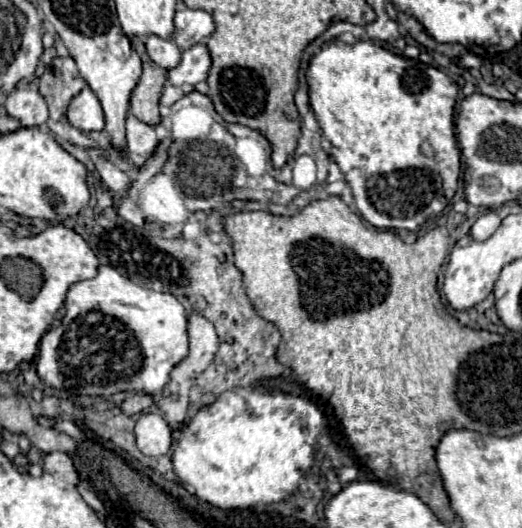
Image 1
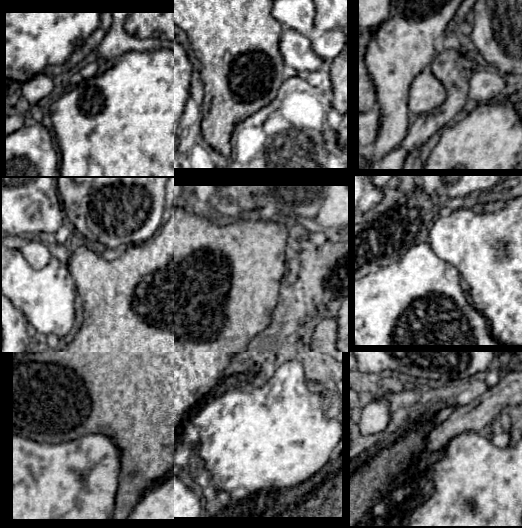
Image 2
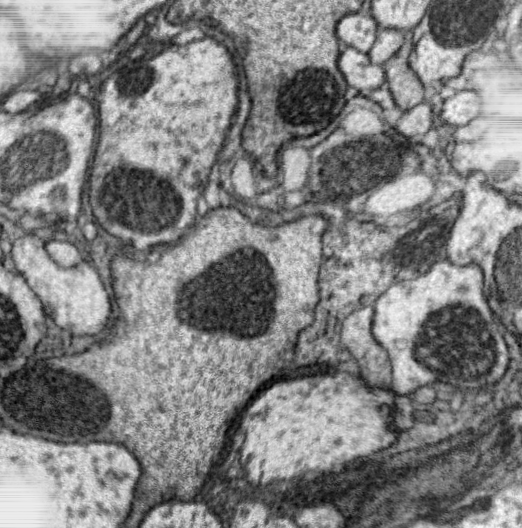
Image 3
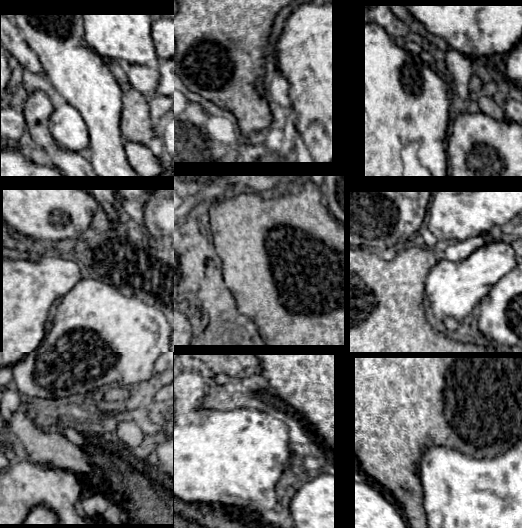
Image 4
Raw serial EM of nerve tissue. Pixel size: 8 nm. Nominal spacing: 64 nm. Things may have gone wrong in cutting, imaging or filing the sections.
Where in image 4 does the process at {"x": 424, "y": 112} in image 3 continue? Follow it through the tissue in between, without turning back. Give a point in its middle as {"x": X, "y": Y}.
{"x": 148, "y": 164}

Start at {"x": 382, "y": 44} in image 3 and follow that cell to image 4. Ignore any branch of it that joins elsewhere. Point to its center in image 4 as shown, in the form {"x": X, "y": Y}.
{"x": 145, "y": 79}

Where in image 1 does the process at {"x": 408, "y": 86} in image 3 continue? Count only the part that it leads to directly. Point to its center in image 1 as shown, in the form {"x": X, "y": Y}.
{"x": 146, "y": 105}

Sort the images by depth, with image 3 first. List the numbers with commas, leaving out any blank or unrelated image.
3, 1, 2, 4

